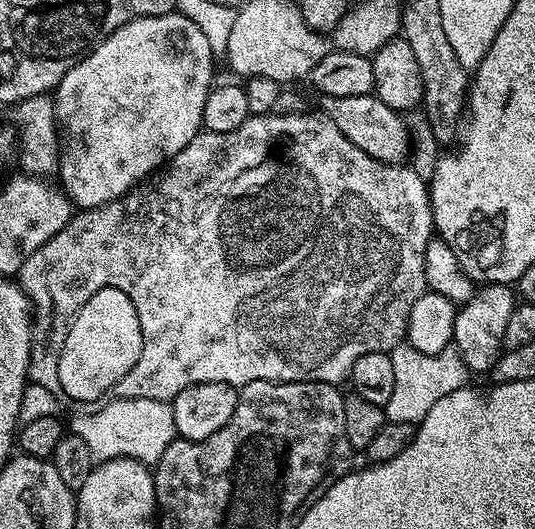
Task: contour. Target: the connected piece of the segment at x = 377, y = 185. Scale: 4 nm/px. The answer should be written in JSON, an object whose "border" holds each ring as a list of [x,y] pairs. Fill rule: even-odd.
{"border":[[[298,113],[287,116],[277,116],[274,114],[252,115],[241,126],[229,133],[213,133],[212,131],[200,130],[199,134],[193,137],[193,141],[189,141],[189,145],[185,145],[185,149],[181,149],[181,153],[177,153],[171,159],[170,163],[166,164],[165,169],[156,171],[154,175],[148,175],[142,183],[139,183],[136,187],[132,187],[126,195],[122,195],[121,198],[115,199],[103,207],[83,209],[78,213],[72,214],[71,219],[65,225],[65,229],[61,229],[61,233],[57,233],[52,239],[45,241],[45,245],[41,245],[41,249],[37,249],[37,253],[30,255],[19,266],[17,282],[33,304],[33,342],[31,345],[30,382],[43,385],[45,389],[49,389],[53,397],[60,401],[67,399],[65,389],[61,389],[61,381],[57,377],[57,365],[61,357],[61,349],[65,345],[65,337],[71,328],[71,320],[75,318],[75,315],[81,309],[81,305],[85,305],[85,301],[89,301],[89,297],[93,297],[93,293],[97,293],[106,287],[116,287],[130,294],[133,305],[139,308],[139,321],[143,325],[141,357],[137,357],[133,369],[129,369],[129,373],[125,373],[125,377],[121,381],[117,381],[113,392],[116,399],[174,401],[177,393],[181,393],[181,389],[189,389],[189,385],[197,385],[198,383],[228,383],[233,388],[241,389],[246,385],[243,382],[243,375],[247,375],[247,371],[243,371],[243,363],[247,363],[247,347],[239,347],[239,339],[243,339],[243,335],[239,335],[239,323],[251,323],[251,331],[263,331],[263,378],[261,378],[261,381],[273,381],[274,383],[333,383],[339,385],[342,384],[342,379],[344,382],[350,376],[353,369],[353,361],[357,361],[357,357],[362,357],[365,353],[377,353],[378,351],[390,353],[396,346],[402,344],[407,337],[409,313],[413,309],[413,301],[417,301],[417,297],[421,297],[423,292],[427,290],[427,282],[425,281],[425,249],[429,245],[429,241],[433,238],[433,232],[435,231],[428,184],[425,182],[424,176],[422,179],[413,168],[407,167],[408,165],[382,163],[373,157],[369,157],[369,153],[357,149],[357,145],[353,145],[353,141],[349,141],[349,137],[345,137],[345,133],[341,133],[341,129],[337,129],[337,125],[333,125],[333,121],[328,115],[322,113],[314,113],[315,115],[305,114]],[[199,295],[235,295],[235,359],[231,359],[231,347],[227,347],[227,343],[223,343],[223,339],[231,339],[231,327],[227,327],[227,323],[207,323],[207,319],[199,319]]]}

